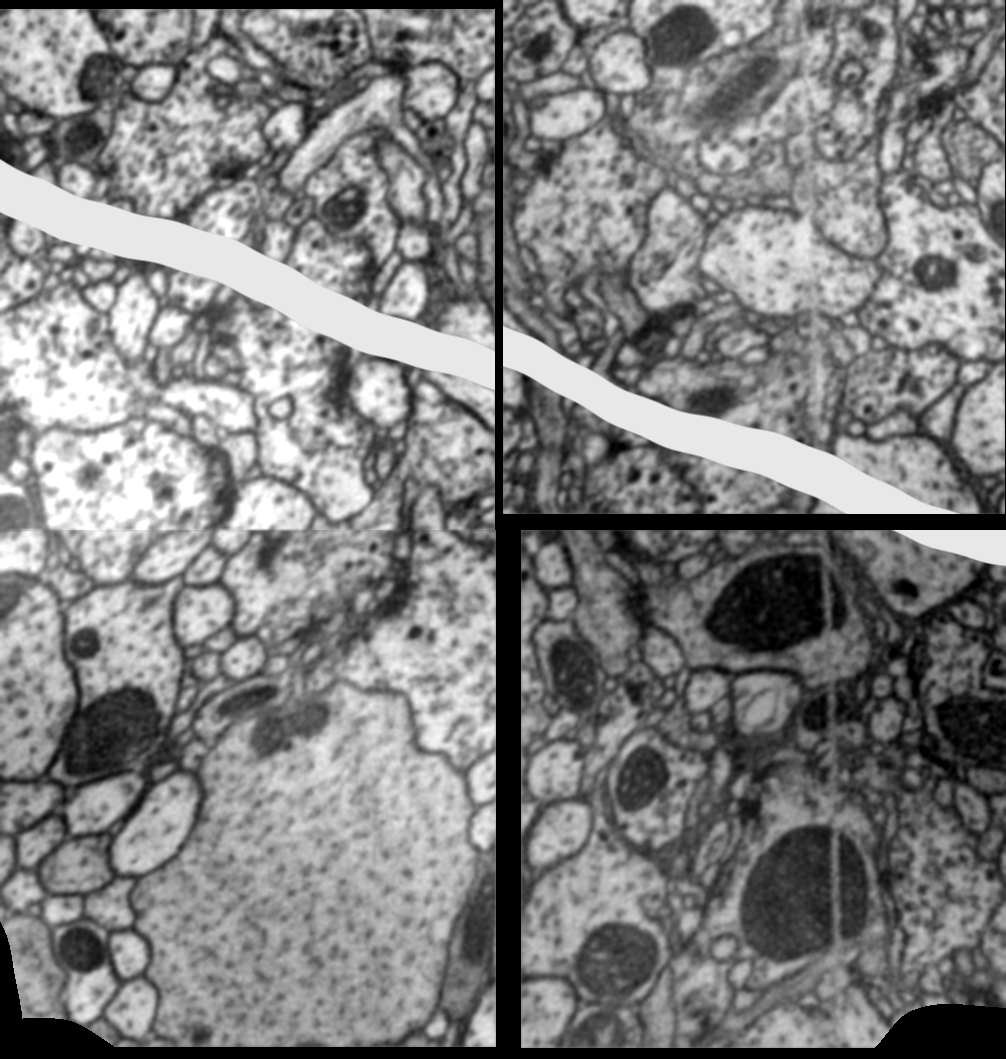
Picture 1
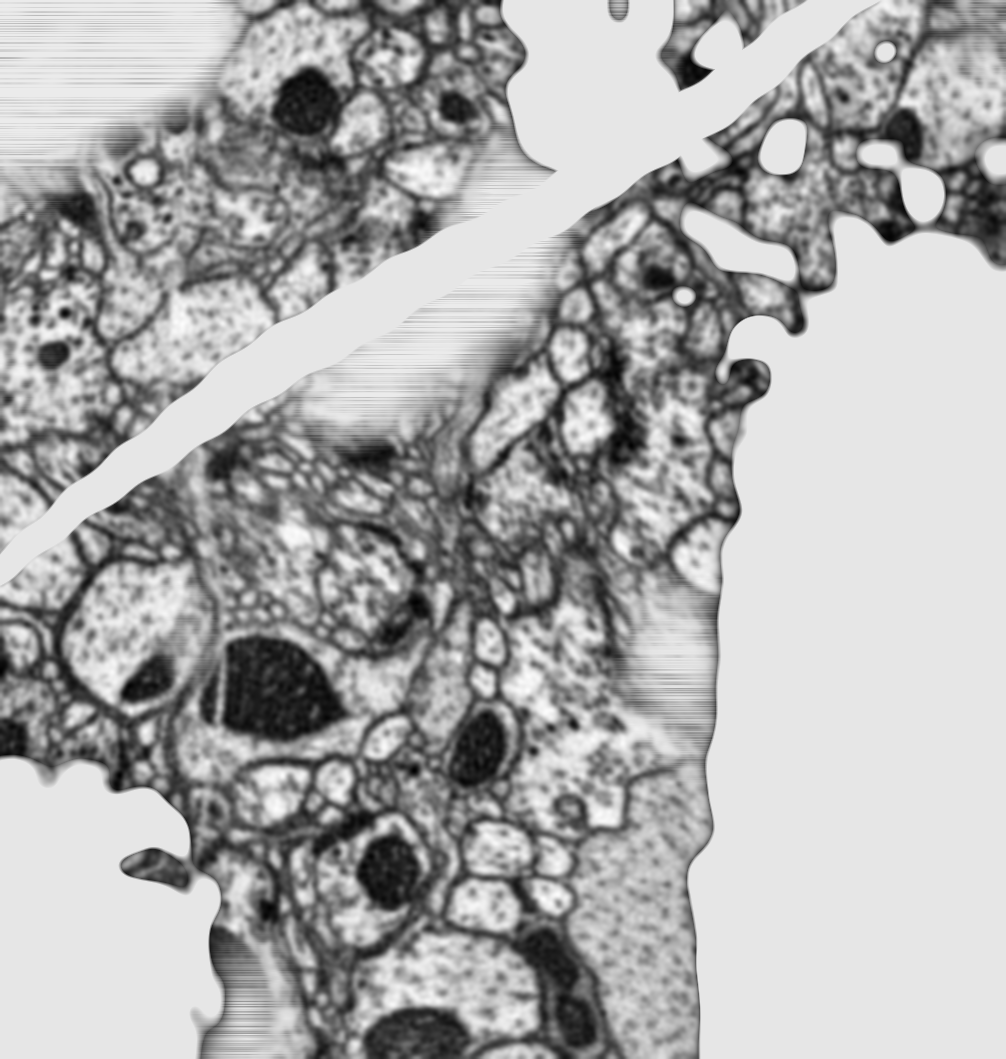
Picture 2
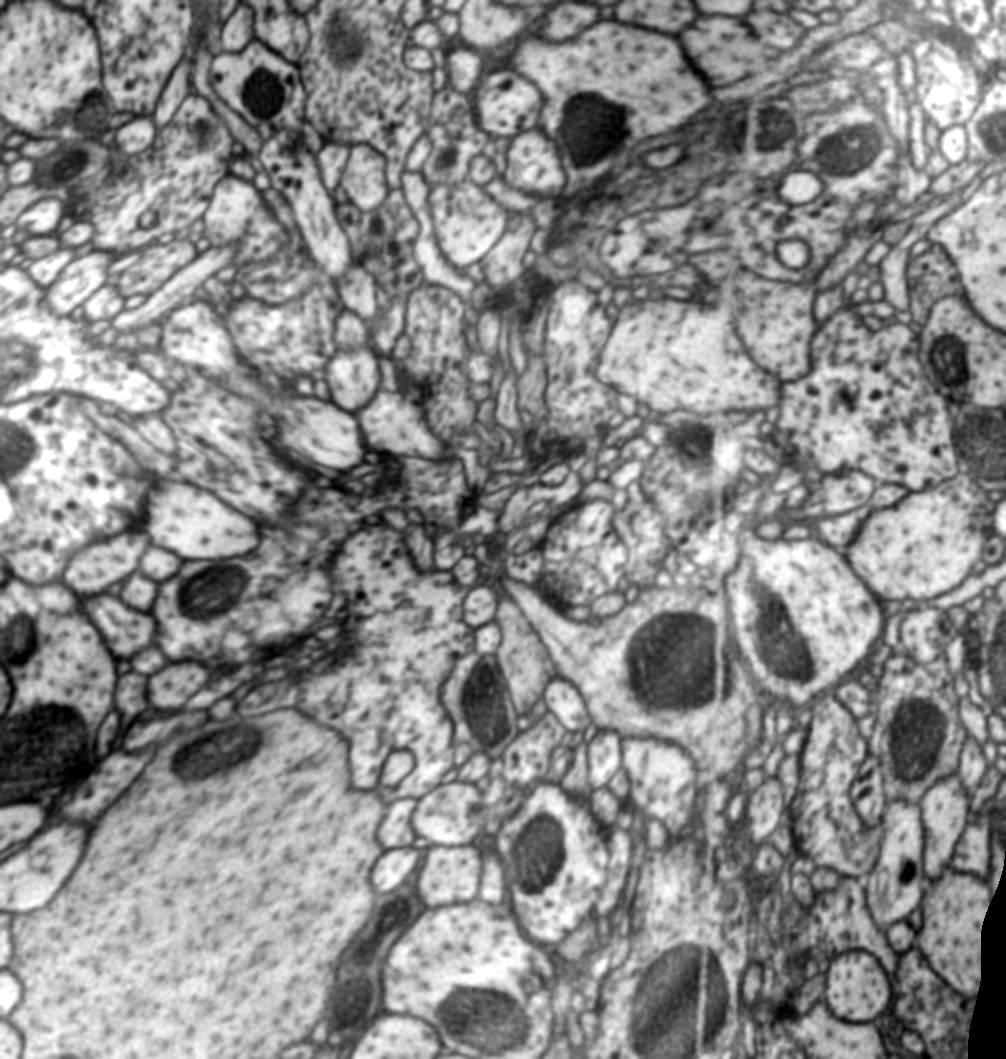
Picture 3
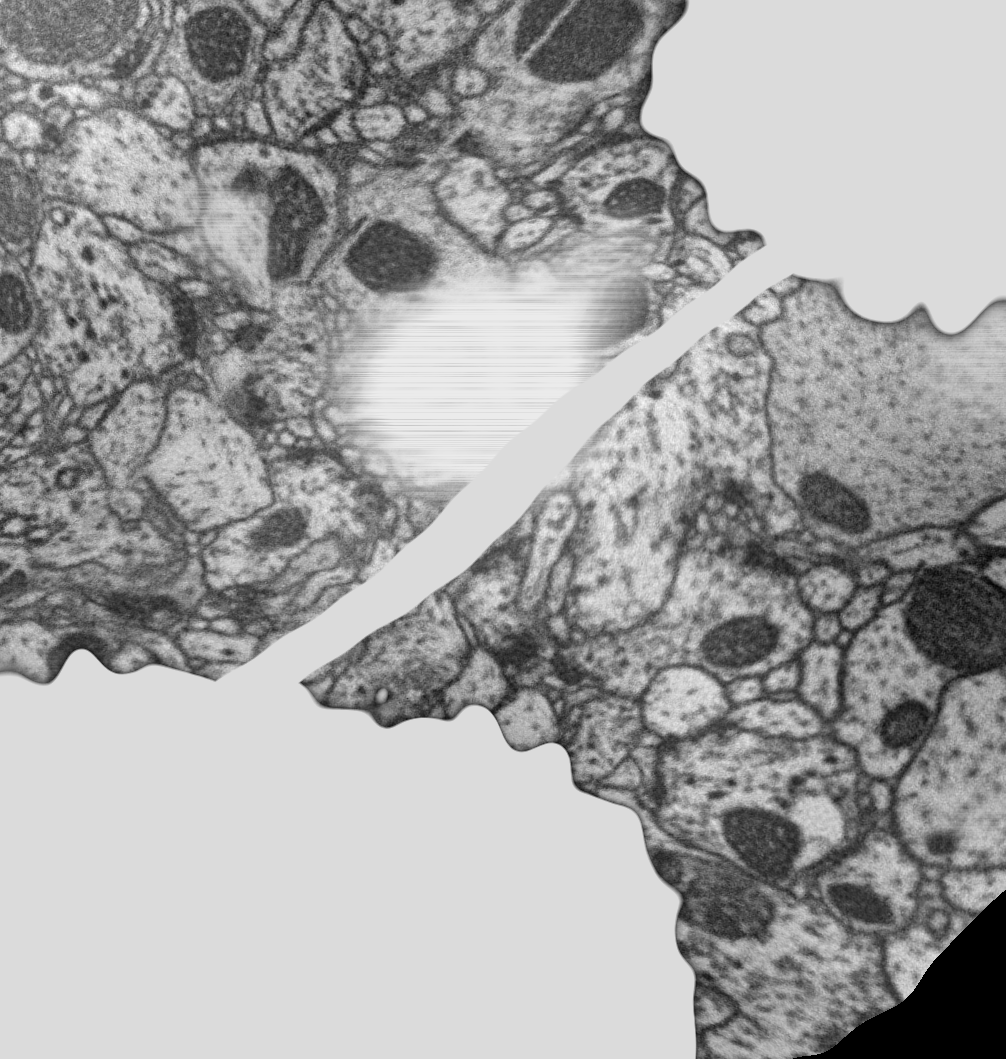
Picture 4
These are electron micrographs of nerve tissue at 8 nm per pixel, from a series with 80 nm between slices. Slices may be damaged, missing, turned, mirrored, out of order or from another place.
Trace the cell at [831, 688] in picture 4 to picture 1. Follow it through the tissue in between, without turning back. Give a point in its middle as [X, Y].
[199, 614]

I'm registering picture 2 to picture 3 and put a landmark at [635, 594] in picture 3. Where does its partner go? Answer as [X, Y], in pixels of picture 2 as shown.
[310, 622]

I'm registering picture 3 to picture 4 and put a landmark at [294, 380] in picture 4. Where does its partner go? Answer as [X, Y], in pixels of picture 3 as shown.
[669, 482]

